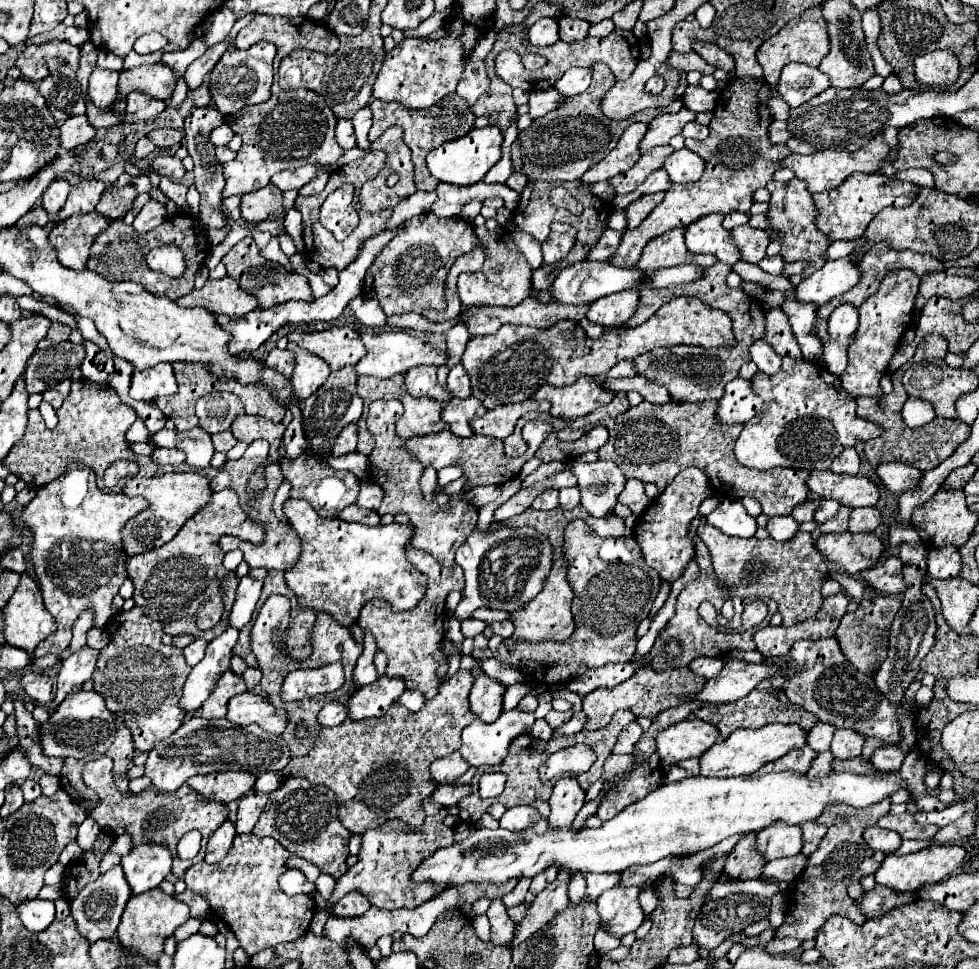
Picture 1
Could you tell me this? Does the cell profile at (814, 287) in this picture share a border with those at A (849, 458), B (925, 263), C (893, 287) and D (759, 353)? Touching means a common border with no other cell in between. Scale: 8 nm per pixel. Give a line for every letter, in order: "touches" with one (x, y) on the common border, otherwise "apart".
A: apart
B: touches (847, 289)
C: apart
D: apart

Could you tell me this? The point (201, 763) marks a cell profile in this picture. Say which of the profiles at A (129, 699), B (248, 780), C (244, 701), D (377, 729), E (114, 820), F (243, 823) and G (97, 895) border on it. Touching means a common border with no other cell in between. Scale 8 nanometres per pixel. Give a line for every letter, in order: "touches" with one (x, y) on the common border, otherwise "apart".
A: touches (165, 737)
B: touches (222, 771)
C: touches (254, 723)
D: touches (288, 763)
E: touches (167, 791)
F: apart
G: apart

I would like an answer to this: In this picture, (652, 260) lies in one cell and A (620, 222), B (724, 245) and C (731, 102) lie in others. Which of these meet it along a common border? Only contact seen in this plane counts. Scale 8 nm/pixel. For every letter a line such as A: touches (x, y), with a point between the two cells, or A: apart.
A: apart
B: touches (696, 253)
C: touches (655, 237)

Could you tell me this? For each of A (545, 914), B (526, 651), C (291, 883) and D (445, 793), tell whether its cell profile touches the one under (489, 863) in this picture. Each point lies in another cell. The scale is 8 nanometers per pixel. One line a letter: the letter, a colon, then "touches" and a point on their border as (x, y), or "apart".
A: touches (566, 869)
B: apart
C: apart
D: apart

